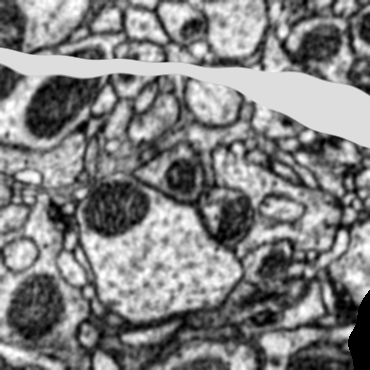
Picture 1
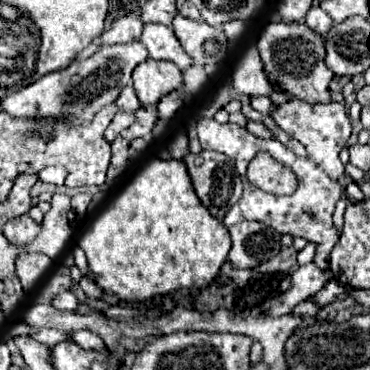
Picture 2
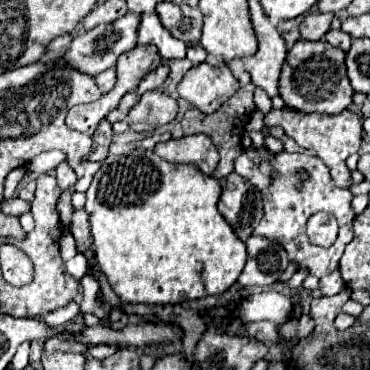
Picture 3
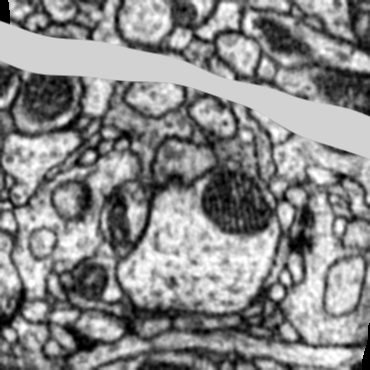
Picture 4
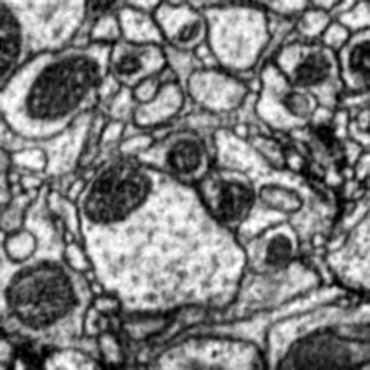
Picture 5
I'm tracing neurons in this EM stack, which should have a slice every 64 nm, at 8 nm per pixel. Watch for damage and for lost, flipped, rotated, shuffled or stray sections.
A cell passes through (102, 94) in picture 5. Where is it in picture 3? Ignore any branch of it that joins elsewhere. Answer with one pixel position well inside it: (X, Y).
(106, 82)

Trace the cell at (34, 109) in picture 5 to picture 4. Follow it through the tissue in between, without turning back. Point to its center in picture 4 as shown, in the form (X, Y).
(289, 42)

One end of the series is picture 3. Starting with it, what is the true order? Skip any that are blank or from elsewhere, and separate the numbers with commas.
3, 4, 2, 1, 5

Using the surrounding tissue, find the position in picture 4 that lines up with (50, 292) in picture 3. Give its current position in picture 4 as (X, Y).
(310, 315)

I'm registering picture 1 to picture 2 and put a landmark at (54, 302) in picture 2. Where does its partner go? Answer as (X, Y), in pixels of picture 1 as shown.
(68, 332)

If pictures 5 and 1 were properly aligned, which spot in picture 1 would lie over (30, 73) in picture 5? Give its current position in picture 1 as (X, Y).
(25, 92)

